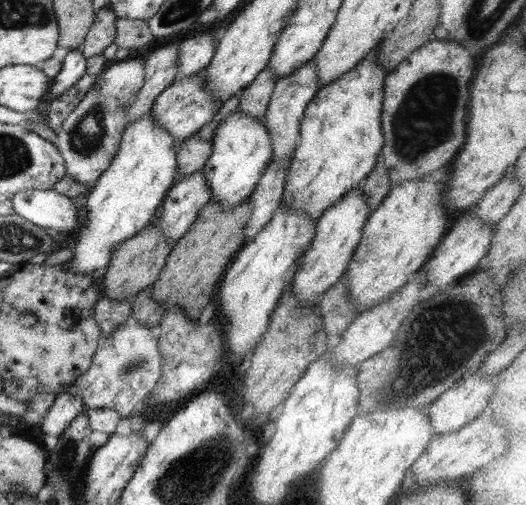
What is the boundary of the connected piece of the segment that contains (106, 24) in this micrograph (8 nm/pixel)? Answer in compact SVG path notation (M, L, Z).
M103 7L96 13L92 28L80 46L80 50L86 58L102 55L105 48L115 42L116 19L116 13L108 7Z

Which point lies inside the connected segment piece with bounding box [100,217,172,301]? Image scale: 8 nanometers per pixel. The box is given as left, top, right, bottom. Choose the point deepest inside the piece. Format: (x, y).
(135, 263)

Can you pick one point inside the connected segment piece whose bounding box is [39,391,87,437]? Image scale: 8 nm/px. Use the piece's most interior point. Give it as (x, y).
(67, 407)

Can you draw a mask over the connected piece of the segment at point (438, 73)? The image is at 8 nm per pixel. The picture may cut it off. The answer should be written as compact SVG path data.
M432 39L406 57L385 78L380 126L385 138L381 154L389 170L391 188L412 179L425 177L450 165L465 141L469 86L475 75L477 58L472 56L458 41Z

